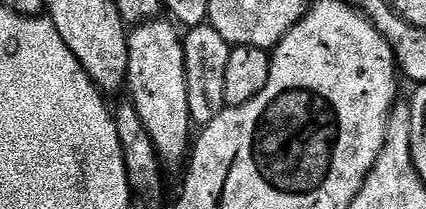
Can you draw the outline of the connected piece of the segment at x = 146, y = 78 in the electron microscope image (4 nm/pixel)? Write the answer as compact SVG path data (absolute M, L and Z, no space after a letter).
M154 20L128 31L127 91L139 120L143 120L162 163L177 166L186 161L191 150L191 123L187 108L185 44L172 21Z

